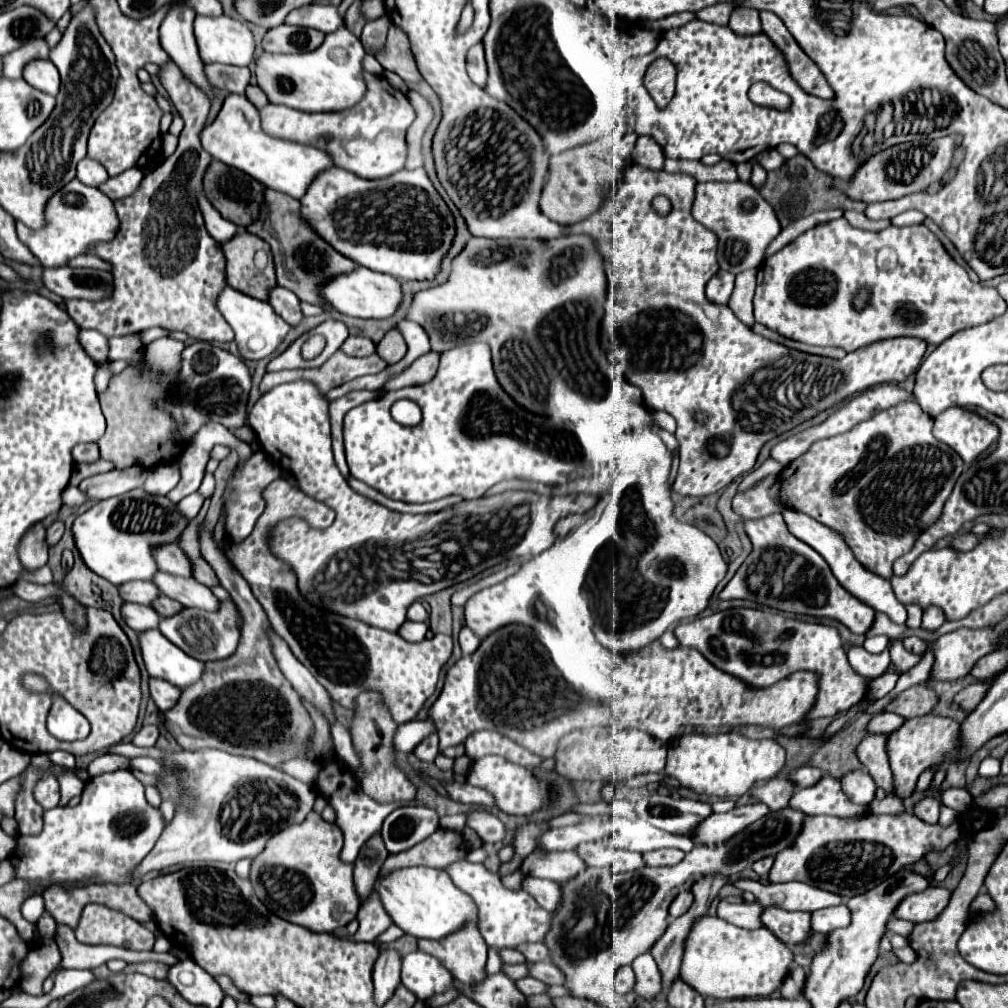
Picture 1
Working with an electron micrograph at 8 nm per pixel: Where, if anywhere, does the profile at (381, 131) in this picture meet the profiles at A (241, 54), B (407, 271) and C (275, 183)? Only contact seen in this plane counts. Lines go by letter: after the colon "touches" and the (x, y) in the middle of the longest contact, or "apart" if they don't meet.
A: apart
B: touches (367, 178)
C: touches (294, 140)

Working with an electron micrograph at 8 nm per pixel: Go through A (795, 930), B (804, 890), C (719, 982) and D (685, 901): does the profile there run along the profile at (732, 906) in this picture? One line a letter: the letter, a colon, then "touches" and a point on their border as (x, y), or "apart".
A: touches (762, 919)
B: touches (760, 903)
C: touches (738, 926)
D: apart

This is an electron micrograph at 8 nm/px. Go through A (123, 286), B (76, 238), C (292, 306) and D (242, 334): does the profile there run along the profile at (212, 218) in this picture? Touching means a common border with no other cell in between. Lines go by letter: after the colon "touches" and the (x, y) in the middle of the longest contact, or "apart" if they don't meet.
A: touches (205, 222)
B: apart
C: apart
D: apart

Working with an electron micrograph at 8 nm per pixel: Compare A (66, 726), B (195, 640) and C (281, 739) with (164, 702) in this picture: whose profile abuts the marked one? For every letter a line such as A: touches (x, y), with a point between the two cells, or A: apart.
A: apart
B: apart
C: touches (175, 704)

